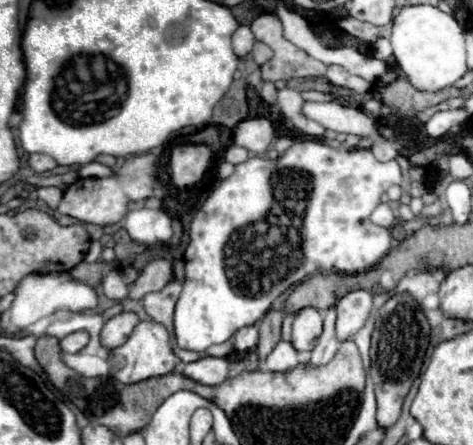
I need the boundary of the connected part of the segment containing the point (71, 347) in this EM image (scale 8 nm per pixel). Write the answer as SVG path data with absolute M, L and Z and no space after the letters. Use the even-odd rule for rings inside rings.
M79 331L79 333L71 333L65 339L61 339L61 351L63 353L79 353L89 341L89 335Z

